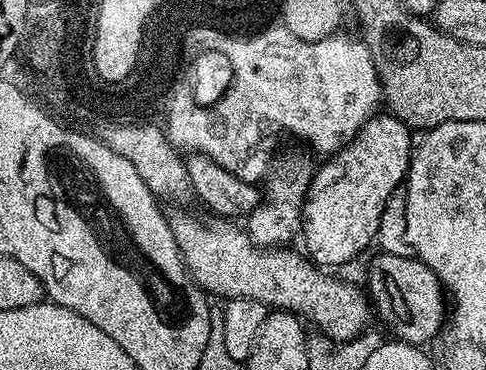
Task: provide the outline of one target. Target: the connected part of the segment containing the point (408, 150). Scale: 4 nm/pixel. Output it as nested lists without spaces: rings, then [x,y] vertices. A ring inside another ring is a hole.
[[[377,115],[361,127],[360,134],[353,141],[344,146],[339,153],[329,156],[325,160],[328,162],[313,172],[308,198],[304,200],[302,242],[304,241],[303,248],[307,256],[315,264],[321,267],[340,266],[348,260],[359,258],[363,249],[375,242],[383,208],[393,193],[405,184],[413,152],[412,133],[408,126],[403,125],[397,117]]]

